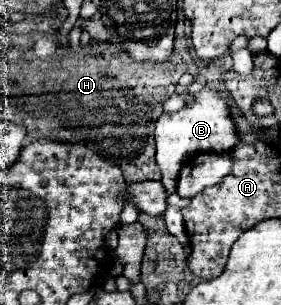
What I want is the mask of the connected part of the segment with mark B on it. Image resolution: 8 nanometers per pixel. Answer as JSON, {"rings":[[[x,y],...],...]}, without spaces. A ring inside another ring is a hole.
{"rings":[[[202,88],[198,96],[194,96],[192,106],[184,106],[176,114],[162,114],[156,120],[156,162],[162,170],[162,184],[166,186],[166,195],[176,190],[176,180],[182,164],[188,162],[188,156],[196,156],[200,152],[226,152],[236,146],[236,128],[232,124],[232,116],[228,104],[216,90]]]}

